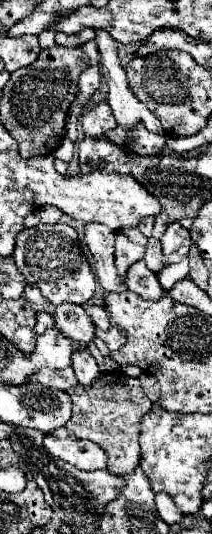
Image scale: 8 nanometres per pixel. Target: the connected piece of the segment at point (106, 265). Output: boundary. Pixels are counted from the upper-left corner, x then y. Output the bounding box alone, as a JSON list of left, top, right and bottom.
[84,223,124,293]

